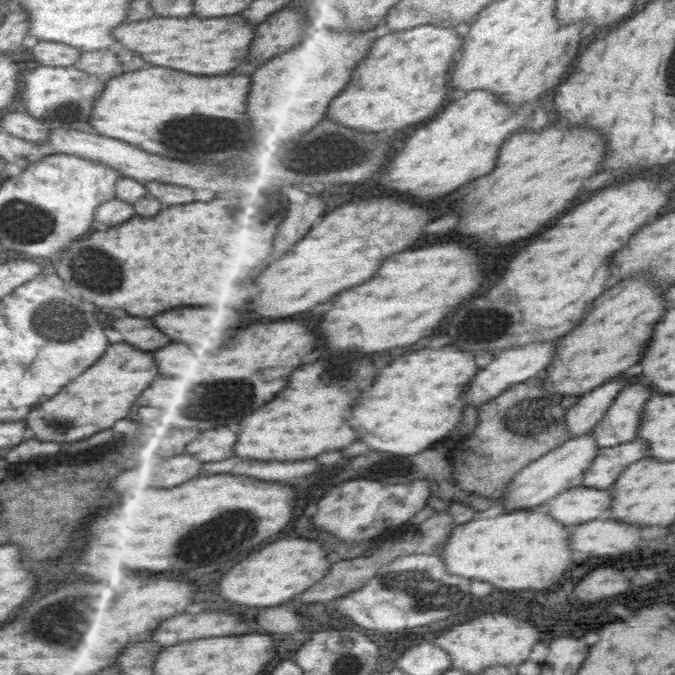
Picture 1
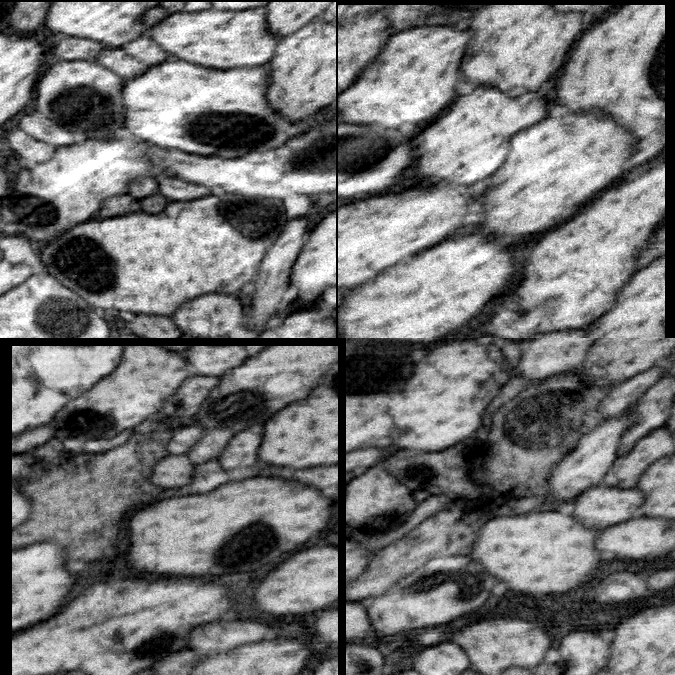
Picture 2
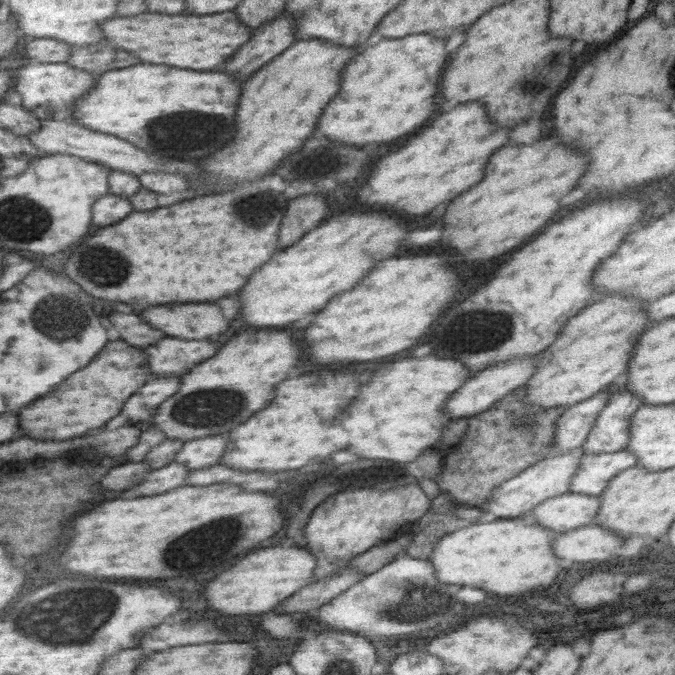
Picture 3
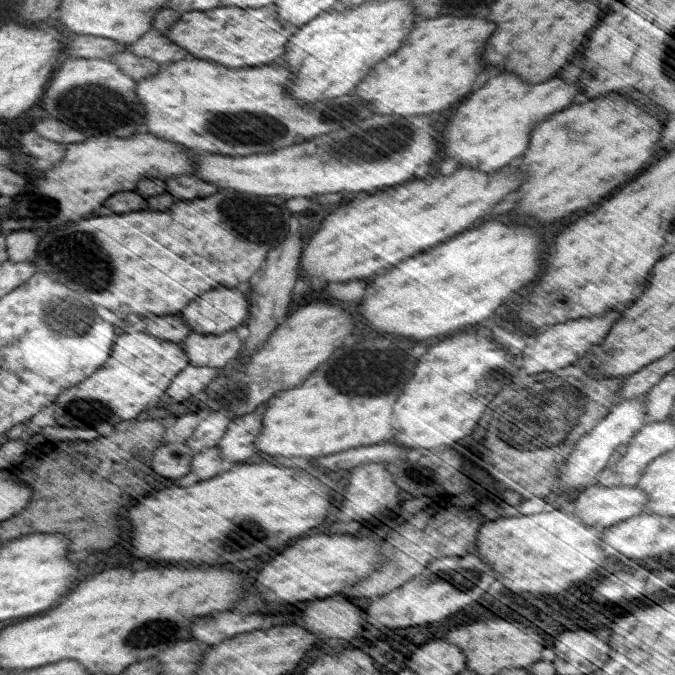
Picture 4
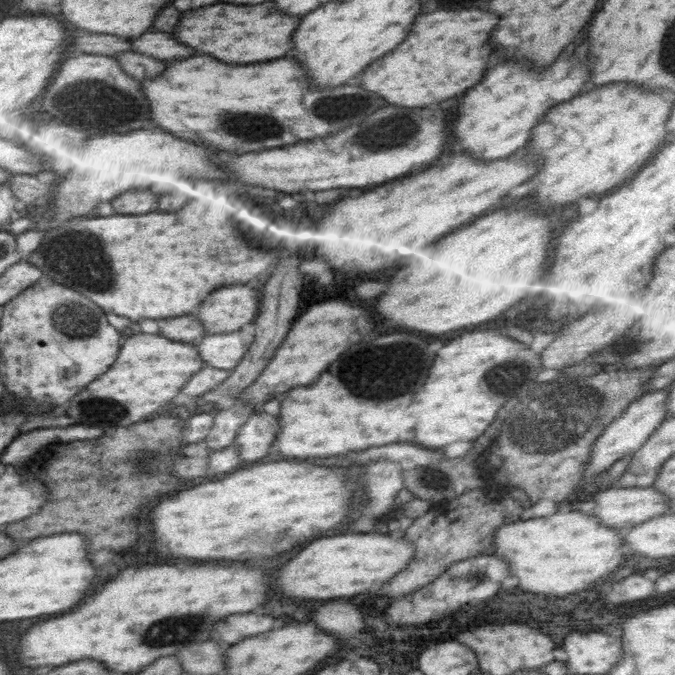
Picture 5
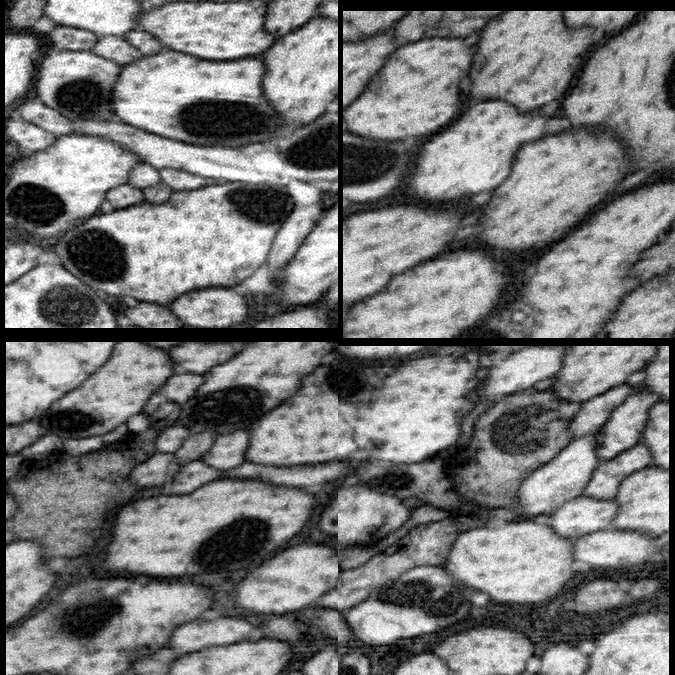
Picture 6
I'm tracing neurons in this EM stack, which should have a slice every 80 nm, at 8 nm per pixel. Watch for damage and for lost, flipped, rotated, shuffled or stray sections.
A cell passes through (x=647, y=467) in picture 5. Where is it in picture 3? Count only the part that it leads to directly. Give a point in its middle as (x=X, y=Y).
(x=596, y=471)

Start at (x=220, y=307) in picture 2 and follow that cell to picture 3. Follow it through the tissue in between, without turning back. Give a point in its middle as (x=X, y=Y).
(x=193, y=321)

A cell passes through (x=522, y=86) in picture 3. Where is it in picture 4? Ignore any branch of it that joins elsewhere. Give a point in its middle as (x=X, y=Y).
(x=540, y=25)

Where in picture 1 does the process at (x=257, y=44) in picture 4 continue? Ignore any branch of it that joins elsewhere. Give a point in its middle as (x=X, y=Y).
(x=196, y=46)

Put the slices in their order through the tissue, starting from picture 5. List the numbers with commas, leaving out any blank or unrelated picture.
5, 4, 2, 6, 1, 3

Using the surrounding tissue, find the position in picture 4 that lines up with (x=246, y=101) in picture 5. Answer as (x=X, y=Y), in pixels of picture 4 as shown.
(x=253, y=103)

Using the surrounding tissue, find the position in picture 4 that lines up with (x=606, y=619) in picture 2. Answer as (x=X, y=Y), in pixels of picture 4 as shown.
(x=598, y=620)

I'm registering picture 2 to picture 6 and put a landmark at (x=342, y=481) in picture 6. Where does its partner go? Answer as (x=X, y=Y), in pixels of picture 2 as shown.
(x=356, y=472)

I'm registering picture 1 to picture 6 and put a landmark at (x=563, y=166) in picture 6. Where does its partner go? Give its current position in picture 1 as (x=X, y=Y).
(x=560, y=150)

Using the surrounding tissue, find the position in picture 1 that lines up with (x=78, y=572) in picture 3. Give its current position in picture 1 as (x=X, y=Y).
(x=77, y=577)

